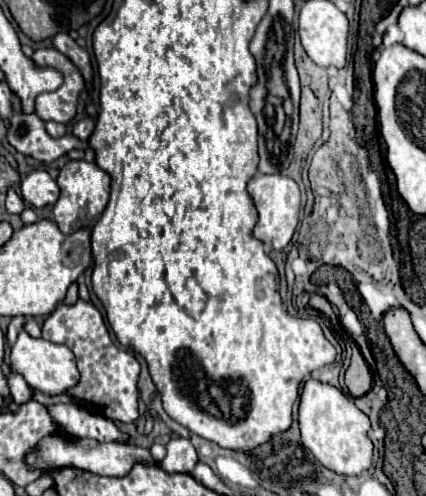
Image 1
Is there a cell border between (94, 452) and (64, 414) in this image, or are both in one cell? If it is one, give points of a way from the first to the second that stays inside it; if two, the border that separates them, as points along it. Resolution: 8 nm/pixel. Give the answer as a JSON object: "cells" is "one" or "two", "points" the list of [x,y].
{"cells":"two","points":[[72,437],[82,439],[93,439],[95,440],[95,442],[100,443],[130,444]]}

